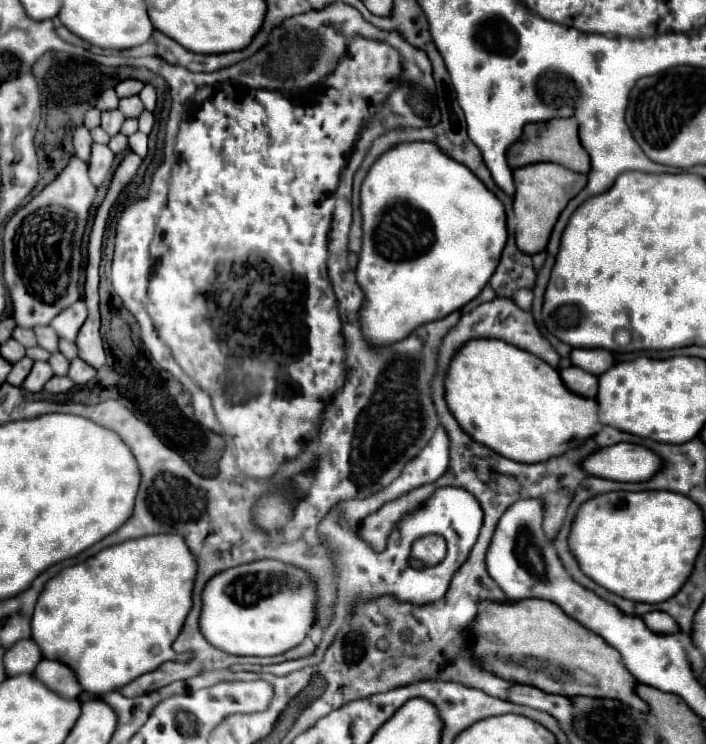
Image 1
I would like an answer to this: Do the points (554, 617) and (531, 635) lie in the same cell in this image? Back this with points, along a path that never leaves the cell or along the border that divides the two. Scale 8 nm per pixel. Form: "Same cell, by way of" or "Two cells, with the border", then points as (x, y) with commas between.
Same cell, by way of (544, 625)

